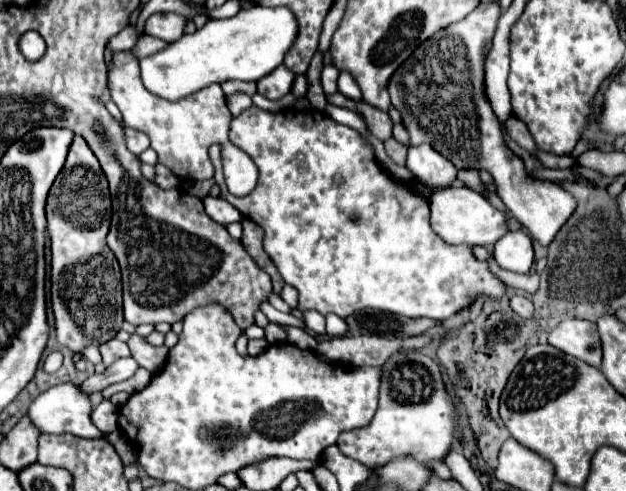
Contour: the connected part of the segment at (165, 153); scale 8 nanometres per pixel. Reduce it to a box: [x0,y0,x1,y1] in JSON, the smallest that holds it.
[107,51,233,181]

